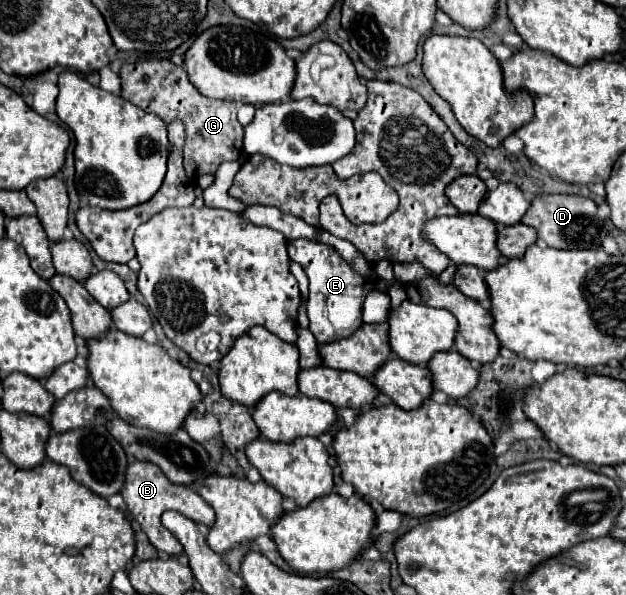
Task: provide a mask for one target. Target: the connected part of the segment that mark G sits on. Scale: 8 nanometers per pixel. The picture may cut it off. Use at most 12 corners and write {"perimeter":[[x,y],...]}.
{"perimeter":[[121,67],[121,97],[187,129],[189,177],[237,161],[233,101],[199,95],[183,67]]}

